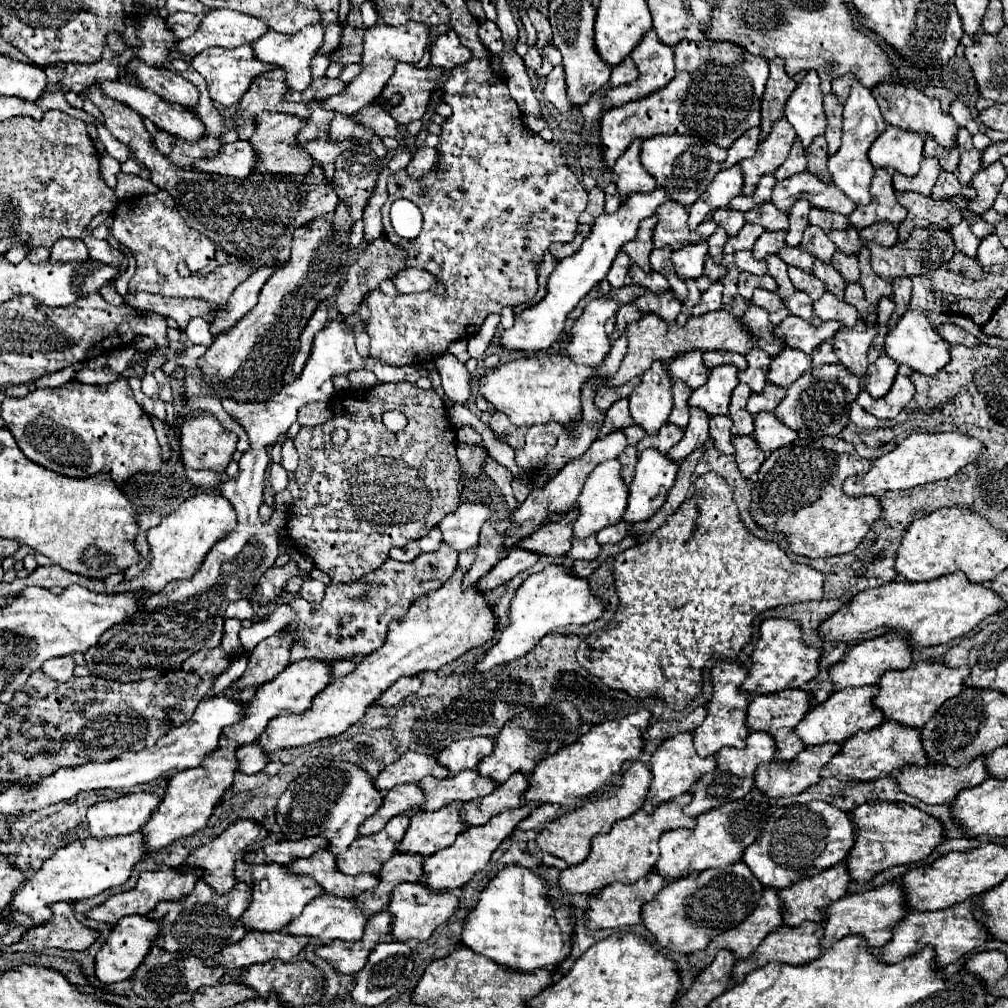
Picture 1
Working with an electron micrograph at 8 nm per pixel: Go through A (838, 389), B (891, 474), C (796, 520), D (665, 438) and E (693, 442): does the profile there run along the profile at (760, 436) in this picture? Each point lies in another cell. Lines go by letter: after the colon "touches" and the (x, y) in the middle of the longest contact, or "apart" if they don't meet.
A: touches (785, 424)
B: apart
C: touches (782, 447)
D: apart
E: apart

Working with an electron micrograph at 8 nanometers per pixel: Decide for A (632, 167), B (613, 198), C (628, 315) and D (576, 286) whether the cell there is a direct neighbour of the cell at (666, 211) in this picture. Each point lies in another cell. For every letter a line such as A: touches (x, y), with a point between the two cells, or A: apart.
A: apart
B: apart
C: apart
D: touches (659, 205)

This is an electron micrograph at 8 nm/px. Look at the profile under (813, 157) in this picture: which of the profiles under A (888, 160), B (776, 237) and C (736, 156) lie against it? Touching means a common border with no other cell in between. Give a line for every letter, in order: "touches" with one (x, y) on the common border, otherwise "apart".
A: apart
B: apart
C: apart

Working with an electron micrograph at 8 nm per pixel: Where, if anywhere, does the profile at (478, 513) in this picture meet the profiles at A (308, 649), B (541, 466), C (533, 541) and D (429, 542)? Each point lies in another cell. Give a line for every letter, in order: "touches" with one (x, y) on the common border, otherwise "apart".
A: touches (451, 547)
B: apart
C: apart
D: touches (441, 533)

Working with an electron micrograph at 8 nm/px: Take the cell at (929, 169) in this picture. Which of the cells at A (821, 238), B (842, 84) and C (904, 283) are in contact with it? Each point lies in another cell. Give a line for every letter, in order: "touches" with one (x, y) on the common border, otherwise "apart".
A: apart
B: apart
C: apart

